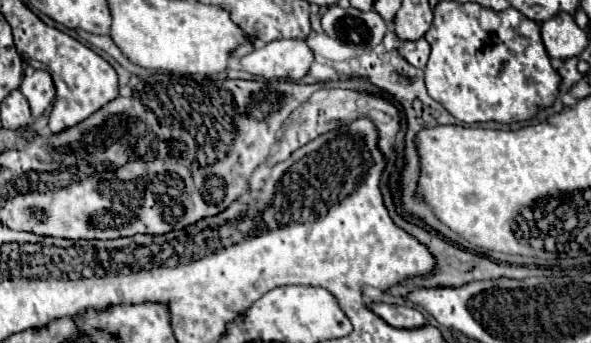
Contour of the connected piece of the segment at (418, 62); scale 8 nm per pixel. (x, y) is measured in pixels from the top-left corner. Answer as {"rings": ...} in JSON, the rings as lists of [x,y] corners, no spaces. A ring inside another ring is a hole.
{"rings":[[[419,38],[413,42],[403,42],[403,46],[399,48],[399,54],[415,68],[425,68],[429,52],[431,52],[431,48],[425,38]]]}

